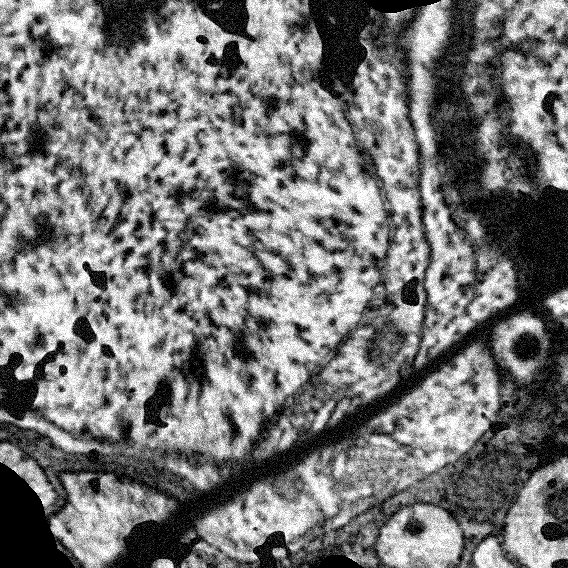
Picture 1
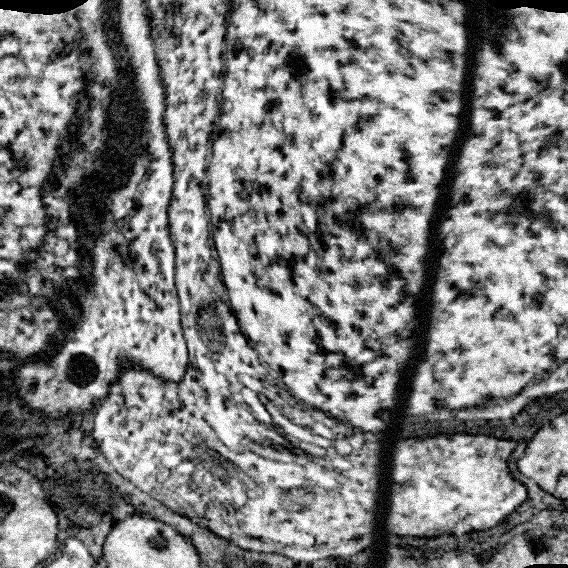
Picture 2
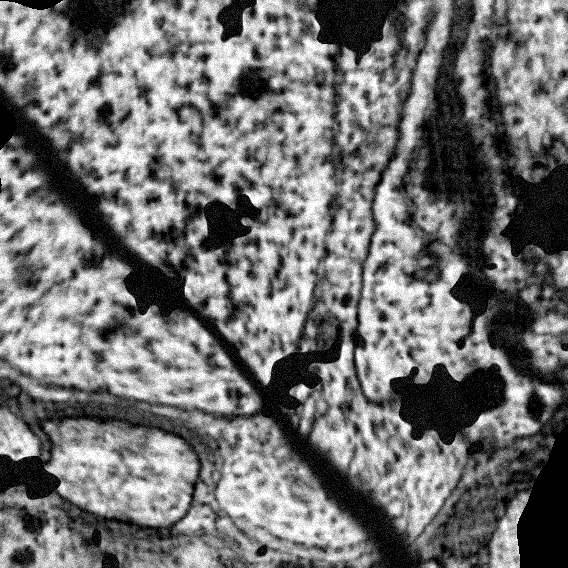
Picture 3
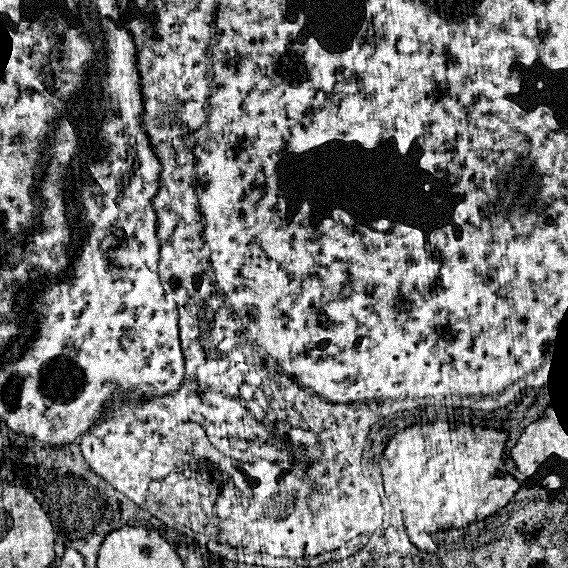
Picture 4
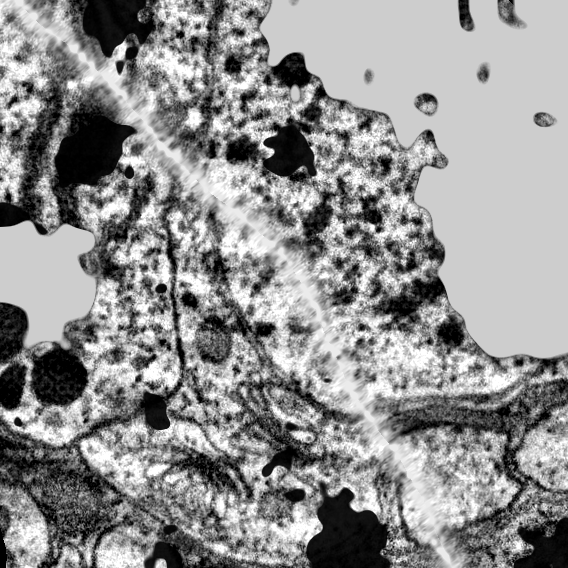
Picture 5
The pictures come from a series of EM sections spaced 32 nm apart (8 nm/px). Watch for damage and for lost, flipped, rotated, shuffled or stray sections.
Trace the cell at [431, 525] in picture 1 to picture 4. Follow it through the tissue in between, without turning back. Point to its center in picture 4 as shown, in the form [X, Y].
[134, 563]

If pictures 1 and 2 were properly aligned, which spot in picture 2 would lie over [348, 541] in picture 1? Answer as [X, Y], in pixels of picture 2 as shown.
[234, 561]

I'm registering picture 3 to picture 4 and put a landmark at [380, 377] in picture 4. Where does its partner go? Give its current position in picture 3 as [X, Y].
[203, 391]

